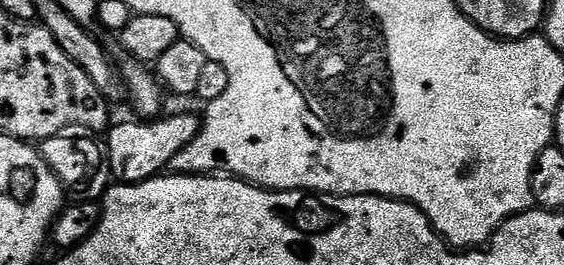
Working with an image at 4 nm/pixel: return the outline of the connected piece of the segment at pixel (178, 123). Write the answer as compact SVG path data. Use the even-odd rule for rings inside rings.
M177 113L174 117L164 117L132 119L133 121L125 121L122 125L114 124L108 130L109 172L118 182L134 185L168 170L171 159L175 159L177 152L187 147L187 143L191 143L201 129L202 118L198 114L197 117L193 113Z

